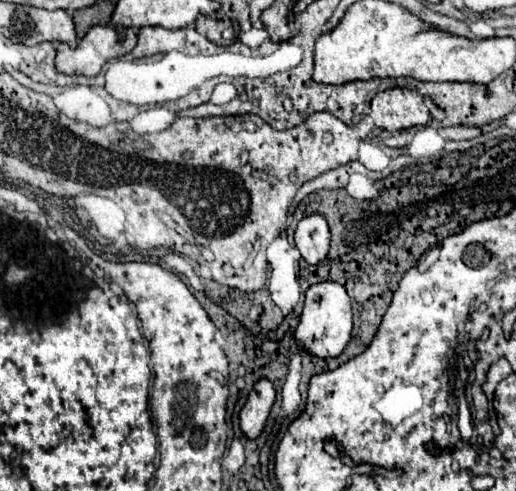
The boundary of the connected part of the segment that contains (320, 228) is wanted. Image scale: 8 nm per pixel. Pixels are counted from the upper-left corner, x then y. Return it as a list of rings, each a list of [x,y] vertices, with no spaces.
[[[305,216],[295,230],[295,246],[307,264],[319,264],[329,252],[329,226],[325,216]]]

